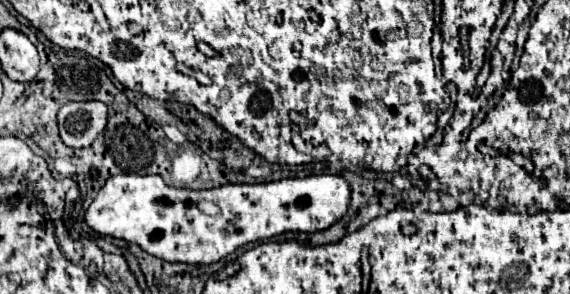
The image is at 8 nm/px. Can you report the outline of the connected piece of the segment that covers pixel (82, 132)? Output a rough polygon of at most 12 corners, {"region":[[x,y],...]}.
{"region":[[68,102],[60,138],[88,148],[106,128],[102,102]]}

